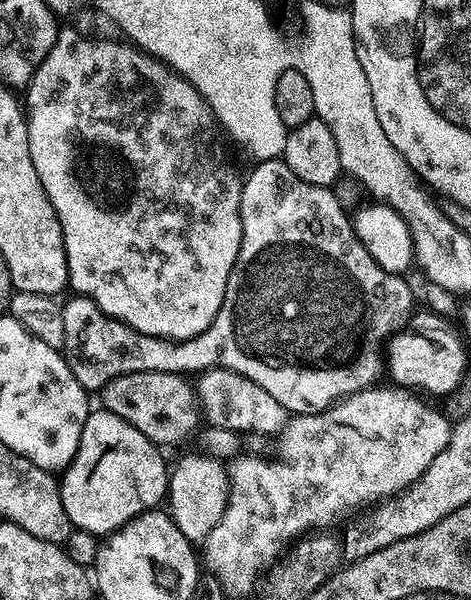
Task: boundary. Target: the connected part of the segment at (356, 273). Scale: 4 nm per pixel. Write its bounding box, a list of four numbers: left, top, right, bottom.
[63,159,413,415]

